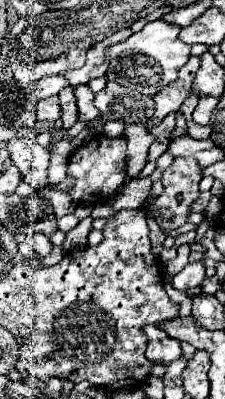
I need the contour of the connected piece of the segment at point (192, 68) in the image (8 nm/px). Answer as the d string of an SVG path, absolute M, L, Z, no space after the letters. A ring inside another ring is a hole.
M191 57L187 61L187 65L181 69L179 79L173 85L165 87L161 93L157 93L157 97L155 97L155 113L149 117L149 123L147 123L149 129L159 125L169 113L179 111L181 103L191 93L191 85L193 85L193 77L197 73L197 65L199 65L199 57Z

